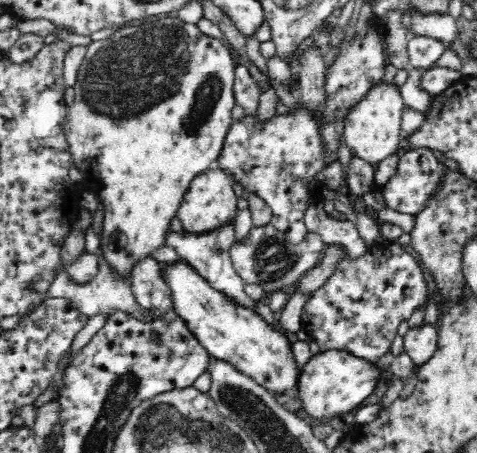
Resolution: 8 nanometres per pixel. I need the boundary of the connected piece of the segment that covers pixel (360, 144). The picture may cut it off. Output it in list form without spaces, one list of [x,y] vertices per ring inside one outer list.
[[[382,82],[372,89],[363,102],[350,110],[344,120],[344,141],[352,155],[376,170],[380,162],[384,162],[392,154],[397,154],[400,150],[400,140],[403,140],[404,136],[400,125],[403,107],[402,97],[394,84]]]

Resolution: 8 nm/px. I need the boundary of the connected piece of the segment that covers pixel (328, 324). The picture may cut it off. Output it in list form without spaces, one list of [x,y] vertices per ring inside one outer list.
[[[382,238],[380,240],[380,242],[370,245],[368,248],[368,254],[364,254],[364,256],[362,256],[362,258],[358,258],[358,260],[352,260],[351,258],[349,258],[349,256],[347,256],[347,251],[346,251],[346,258],[344,258],[344,260],[342,260],[342,262],[340,262],[340,264],[338,264],[338,268],[336,268],[336,270],[334,270],[334,273],[330,277],[331,278],[319,290],[312,292],[312,298],[310,298],[310,300],[308,300],[308,304],[306,304],[306,308],[304,308],[304,314],[302,314],[301,329],[303,329],[306,333],[309,334],[310,337],[312,337],[314,340],[316,340],[316,342],[319,344],[319,347],[321,350],[320,352],[324,352],[325,350],[332,350],[332,349],[334,349],[334,350],[348,349],[348,351],[350,351],[350,353],[352,353],[353,355],[358,355],[358,357],[368,359],[368,361],[372,361],[372,363],[376,364],[376,362],[378,362],[378,360],[386,352],[388,352],[388,350],[390,350],[390,346],[393,343],[394,337],[396,336],[396,332],[398,332],[398,326],[400,326],[400,322],[407,321],[410,318],[410,316],[412,316],[412,313],[420,305],[423,305],[424,303],[426,303],[426,300],[428,300],[428,292],[429,292],[428,286],[427,286],[428,283],[426,282],[424,272],[422,272],[422,269],[420,268],[420,264],[415,259],[415,255],[411,251],[409,251],[405,247],[403,247],[402,245],[400,245],[396,242],[389,242],[388,240],[385,240],[384,238]]]

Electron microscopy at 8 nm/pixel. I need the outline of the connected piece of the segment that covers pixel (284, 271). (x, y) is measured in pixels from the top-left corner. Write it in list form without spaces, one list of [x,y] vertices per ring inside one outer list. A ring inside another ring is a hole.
[[[270,222],[264,226],[252,226],[248,236],[240,240],[240,244],[233,242],[230,259],[245,284],[256,284],[264,292],[290,293],[296,290],[308,270],[319,265],[324,249],[325,242],[318,231],[309,232],[300,242],[292,243],[290,239],[285,238],[283,231],[274,228]]]

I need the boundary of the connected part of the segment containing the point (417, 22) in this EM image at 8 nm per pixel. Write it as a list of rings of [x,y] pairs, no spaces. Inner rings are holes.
[[[409,13],[403,18],[403,25],[416,36],[430,36],[441,42],[450,44],[456,40],[458,28],[452,16],[426,16]]]

